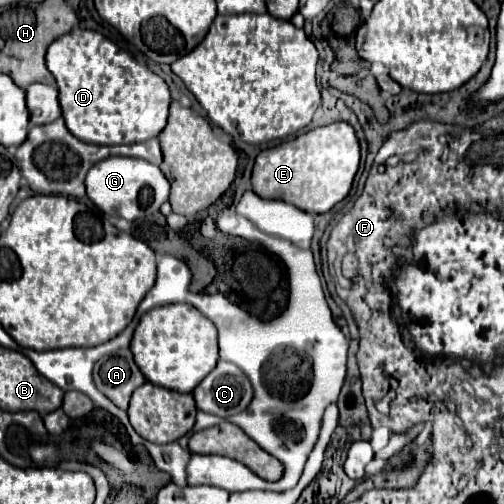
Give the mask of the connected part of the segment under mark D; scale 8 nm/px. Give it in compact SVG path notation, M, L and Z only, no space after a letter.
M74 29L62 35L48 47L46 65L58 83L58 99L66 127L84 143L140 143L156 137L166 127L170 107L166 81L102 33Z

